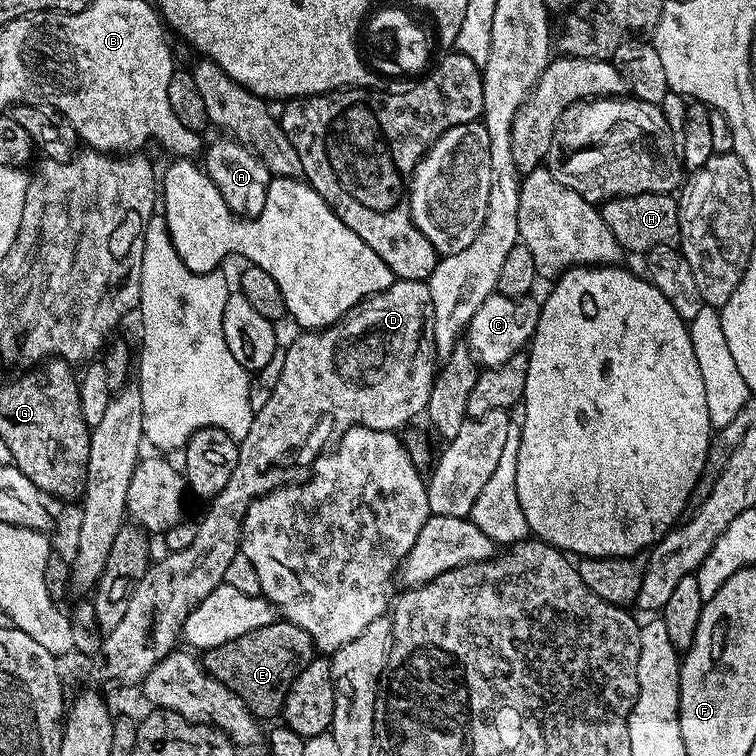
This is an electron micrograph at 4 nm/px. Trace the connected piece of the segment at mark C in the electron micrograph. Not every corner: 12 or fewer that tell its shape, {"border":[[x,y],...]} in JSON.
{"border":[[495,291],[474,310],[466,344],[485,369],[521,355],[539,299]]}

